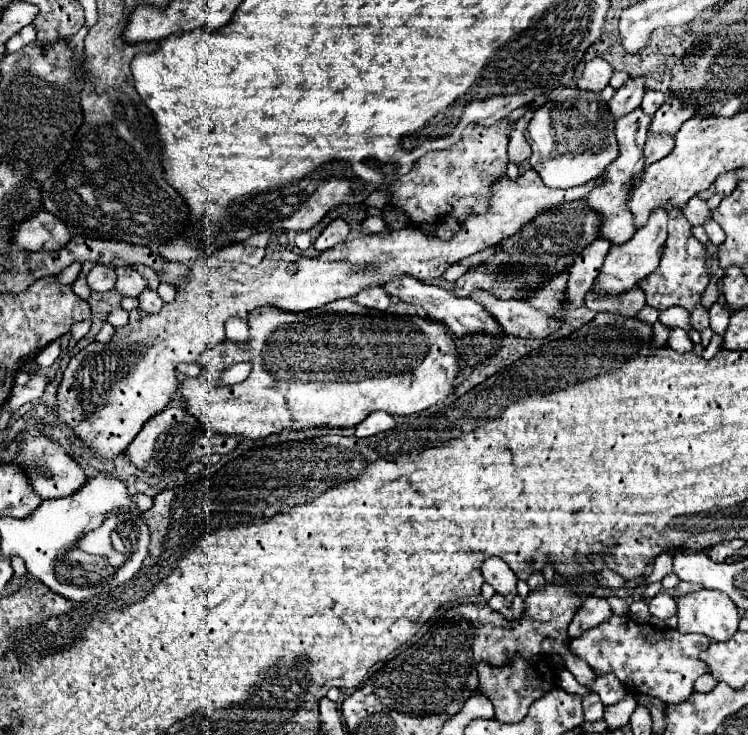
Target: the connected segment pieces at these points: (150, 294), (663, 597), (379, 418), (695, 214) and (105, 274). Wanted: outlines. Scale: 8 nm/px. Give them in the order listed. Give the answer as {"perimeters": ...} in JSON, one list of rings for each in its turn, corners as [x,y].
{"perimeters":[[[[145,290],[141,296],[139,296],[139,308],[145,310],[145,312],[151,312],[151,314],[157,314],[161,308],[163,308],[163,302],[159,298],[157,292],[153,290]]],[[[659,592],[657,596],[651,598],[649,608],[651,608],[651,614],[655,618],[667,620],[667,618],[675,616],[675,598],[669,592]]],[[[373,412],[361,424],[355,426],[355,436],[357,438],[369,438],[369,436],[375,436],[375,434],[391,430],[391,428],[395,428],[393,416],[389,416],[385,412]]],[[[693,196],[687,206],[683,208],[685,218],[693,224],[693,226],[701,226],[711,218],[711,210],[707,206],[707,200],[701,200],[699,196]]],[[[95,264],[95,268],[87,276],[89,288],[95,292],[107,292],[115,286],[115,272],[103,264]]]]}

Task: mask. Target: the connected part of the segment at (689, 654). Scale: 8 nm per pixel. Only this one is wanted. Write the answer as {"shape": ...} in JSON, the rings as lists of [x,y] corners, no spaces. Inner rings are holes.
{"shape":[[[615,614],[569,642],[575,655],[591,662],[597,672],[613,672],[629,690],[655,696],[665,704],[681,704],[693,694],[693,682],[707,672],[707,666],[699,660],[701,650],[707,650],[707,646],[709,640],[701,634],[655,628],[653,624],[635,622],[631,616]]]}

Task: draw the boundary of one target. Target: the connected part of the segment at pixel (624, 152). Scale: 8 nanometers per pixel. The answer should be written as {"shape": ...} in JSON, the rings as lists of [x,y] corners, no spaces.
{"shape":[[[635,108],[629,116],[621,116],[615,124],[615,136],[619,140],[619,158],[603,172],[605,184],[599,184],[597,188],[591,190],[587,202],[591,208],[595,208],[601,214],[603,226],[601,226],[601,236],[611,240],[613,244],[623,244],[629,240],[635,232],[633,228],[633,216],[627,210],[627,200],[629,200],[629,188],[633,188],[633,178],[637,172],[645,168],[645,156],[643,156],[643,146],[647,140],[647,130],[651,124],[651,116],[647,116],[641,108]]]}

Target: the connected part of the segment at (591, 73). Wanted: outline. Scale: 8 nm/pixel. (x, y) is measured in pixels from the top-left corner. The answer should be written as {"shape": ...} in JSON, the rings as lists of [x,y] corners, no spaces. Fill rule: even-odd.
{"shape":[[[593,58],[585,64],[585,70],[577,80],[577,88],[589,90],[589,92],[601,92],[609,84],[611,74],[613,74],[613,68],[609,62],[605,62],[603,58]]]}

